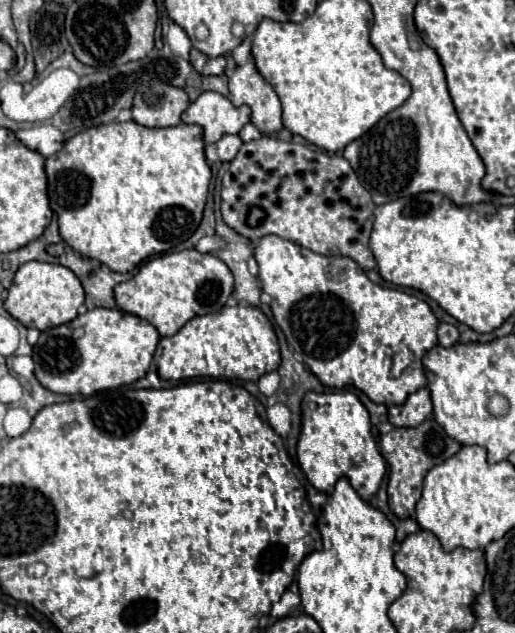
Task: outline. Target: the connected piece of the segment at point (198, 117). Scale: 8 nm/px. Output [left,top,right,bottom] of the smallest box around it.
[181,91,250,143]

